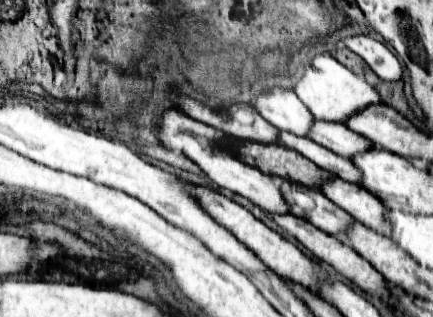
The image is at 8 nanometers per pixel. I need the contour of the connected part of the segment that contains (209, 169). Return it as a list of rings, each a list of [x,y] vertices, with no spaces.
[[[170,110],[164,114],[158,138],[166,148],[184,150],[186,156],[202,168],[202,172],[208,176],[208,180],[212,184],[248,198],[252,204],[260,206],[264,212],[288,214],[288,202],[284,202],[284,196],[280,192],[280,180],[276,176],[262,174],[258,168],[254,168],[238,158],[238,144],[242,144],[242,140],[236,140],[204,122],[192,120],[178,110]]]

